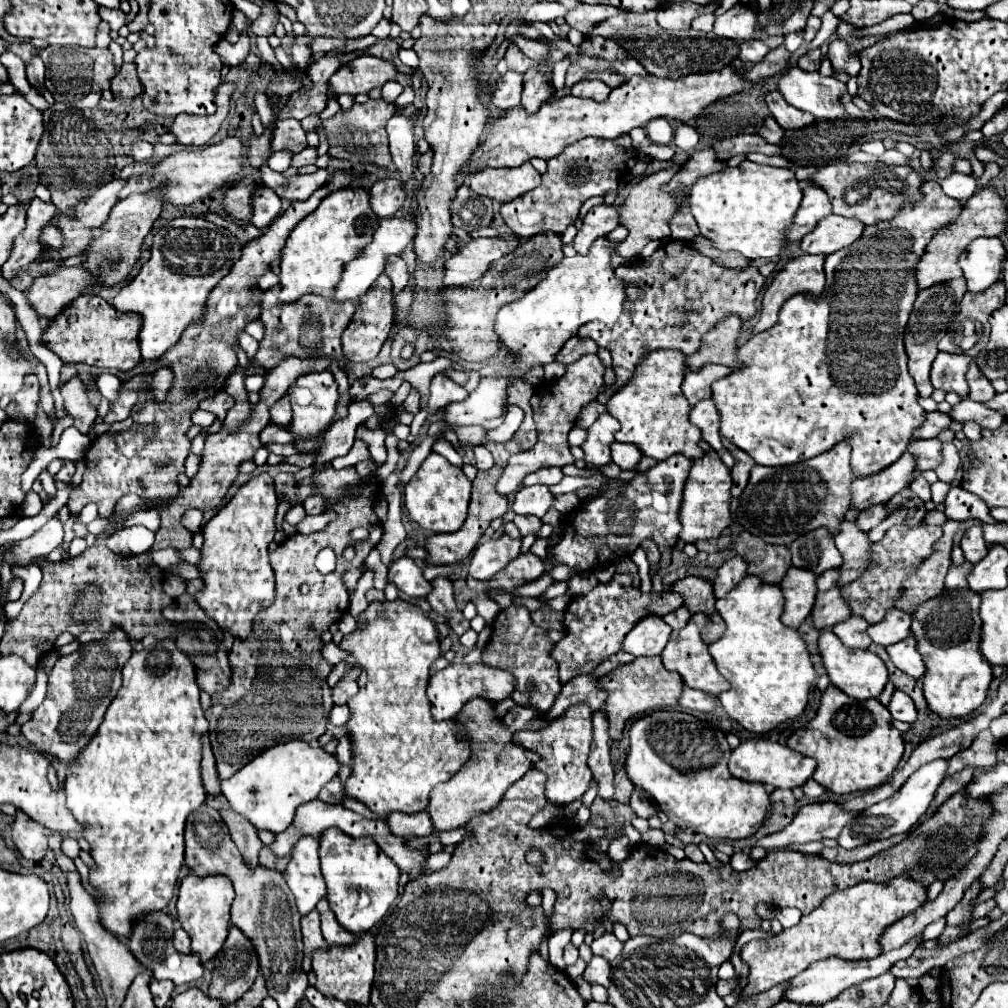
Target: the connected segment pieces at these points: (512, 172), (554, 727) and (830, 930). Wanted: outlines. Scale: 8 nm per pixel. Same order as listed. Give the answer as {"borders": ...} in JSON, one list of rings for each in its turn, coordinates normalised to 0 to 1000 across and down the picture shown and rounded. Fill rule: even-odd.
{"borders":[[[[521,162],[517,166],[477,168],[467,172],[463,182],[473,193],[503,201],[521,193],[525,188],[531,188],[537,182],[537,172],[527,162]]],[[[582,697],[566,699],[555,713],[549,713],[543,721],[535,725],[513,725],[513,735],[523,743],[535,747],[537,755],[533,755],[531,763],[543,769],[541,791],[551,799],[563,799],[570,793],[576,793],[588,775],[588,767],[582,759],[584,739],[586,739],[586,703]]],[[[896,868],[884,872],[880,878],[856,874],[842,882],[820,888],[814,898],[803,908],[797,908],[789,920],[777,922],[773,928],[767,928],[763,932],[743,934],[735,941],[735,951],[743,957],[741,977],[735,983],[735,991],[787,971],[809,953],[822,949],[832,949],[838,953],[856,953],[870,949],[874,945],[874,941],[870,941],[870,930],[874,928],[874,922],[914,900],[920,892],[918,886],[920,884],[914,876],[904,874],[900,868]]]]}

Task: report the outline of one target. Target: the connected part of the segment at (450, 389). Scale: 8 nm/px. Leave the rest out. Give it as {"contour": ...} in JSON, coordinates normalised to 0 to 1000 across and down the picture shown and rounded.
{"contour":[[[434,370],[428,378],[428,394],[426,394],[426,402],[424,408],[434,408],[439,406],[441,402],[449,400],[449,398],[459,398],[463,396],[465,390],[461,388],[461,384],[453,382],[451,378],[447,378],[443,372]]]}

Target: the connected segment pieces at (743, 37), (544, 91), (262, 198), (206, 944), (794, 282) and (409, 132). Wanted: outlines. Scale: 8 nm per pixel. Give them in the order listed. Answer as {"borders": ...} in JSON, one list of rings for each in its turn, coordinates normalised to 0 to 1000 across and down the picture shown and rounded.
{"borders":[[[[731,3],[723,11],[719,11],[717,15],[713,15],[709,19],[707,33],[711,37],[725,39],[731,45],[735,45],[739,41],[753,39],[763,49],[767,49],[767,47],[771,47],[771,45],[777,43],[777,37],[763,37],[761,35],[761,29],[751,23],[751,13],[745,11],[743,7],[739,7],[737,3]]],[[[537,64],[523,68],[521,78],[519,78],[517,106],[525,108],[529,112],[547,96],[549,96],[549,84],[545,84],[543,74],[537,70]]],[[[259,188],[255,191],[255,199],[251,199],[251,215],[249,221],[257,227],[263,229],[279,211],[279,197],[269,189],[269,188]]],[[[188,866],[178,878],[178,892],[176,892],[176,912],[180,920],[189,930],[189,943],[197,947],[199,955],[211,951],[217,941],[221,939],[227,924],[227,900],[231,894],[231,878],[223,868],[205,868],[197,870]]],[[[795,253],[775,267],[757,293],[755,316],[747,324],[747,330],[759,328],[771,320],[775,303],[789,291],[814,293],[818,285],[818,255],[820,253]]],[[[412,114],[388,116],[386,122],[384,122],[386,150],[390,154],[390,162],[398,170],[398,180],[400,182],[404,182],[404,178],[410,172],[410,154],[412,154],[410,122],[412,122]]]]}

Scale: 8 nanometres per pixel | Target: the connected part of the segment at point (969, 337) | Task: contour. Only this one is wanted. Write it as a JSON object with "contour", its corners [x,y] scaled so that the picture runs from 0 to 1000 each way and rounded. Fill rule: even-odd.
{"contour":[[[995,279],[985,281],[981,287],[977,287],[973,291],[959,289],[953,299],[953,309],[949,311],[945,322],[941,324],[941,330],[938,330],[938,334],[932,338],[932,348],[967,354],[967,350],[979,342],[979,334],[981,334],[981,318],[979,316],[987,307],[991,307],[997,301],[997,293],[999,293],[999,287],[997,287]]]}

